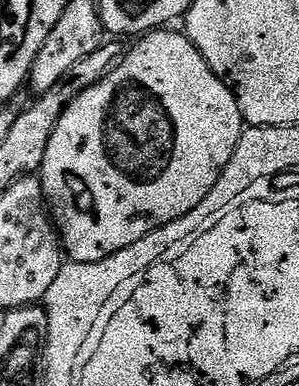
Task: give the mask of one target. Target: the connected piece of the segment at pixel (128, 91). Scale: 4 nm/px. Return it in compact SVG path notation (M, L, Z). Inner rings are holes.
M163 27L139 36L131 44L135 45L125 50L122 60L108 75L104 75L104 79L88 87L88 91L81 93L66 108L64 115L60 115L60 123L56 123L56 131L52 131L52 139L48 139L48 151L44 151L44 163L40 170L42 196L48 206L54 227L58 231L65 256L70 261L96 263L100 259L108 259L108 255L116 255L116 251L124 251L124 247L132 247L132 243L144 239L144 235L200 207L200 203L204 203L212 187L216 187L224 167L228 167L240 143L244 132L244 122L236 95L214 74L212 67L208 67L204 55L200 55L200 51L191 43L185 32L173 33L172 30L173 28Z

